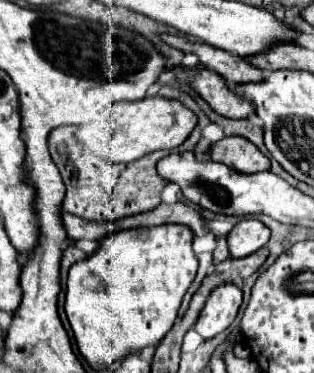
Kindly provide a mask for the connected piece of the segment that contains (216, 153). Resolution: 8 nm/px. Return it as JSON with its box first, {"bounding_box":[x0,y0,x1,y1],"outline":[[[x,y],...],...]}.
{"bounding_box":[211,137,271,173],"outline":[[[225,137],[213,143],[211,155],[213,161],[239,173],[259,173],[271,169],[271,161],[245,137]]]}

